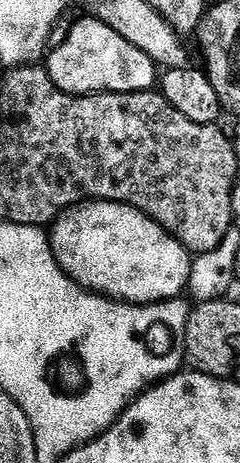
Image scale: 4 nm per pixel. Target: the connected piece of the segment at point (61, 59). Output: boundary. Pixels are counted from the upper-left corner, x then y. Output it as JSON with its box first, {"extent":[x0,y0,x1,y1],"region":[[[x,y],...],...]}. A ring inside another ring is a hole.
{"extent":[46,17,158,95],"region":[[[98,17],[84,19],[81,23],[73,22],[66,41],[51,48],[46,59],[46,70],[48,76],[58,85],[58,89],[70,95],[99,95],[109,91],[151,91],[158,83],[158,64],[149,55],[142,53],[142,49],[130,45],[126,37],[114,33],[114,29],[107,27]]]}

